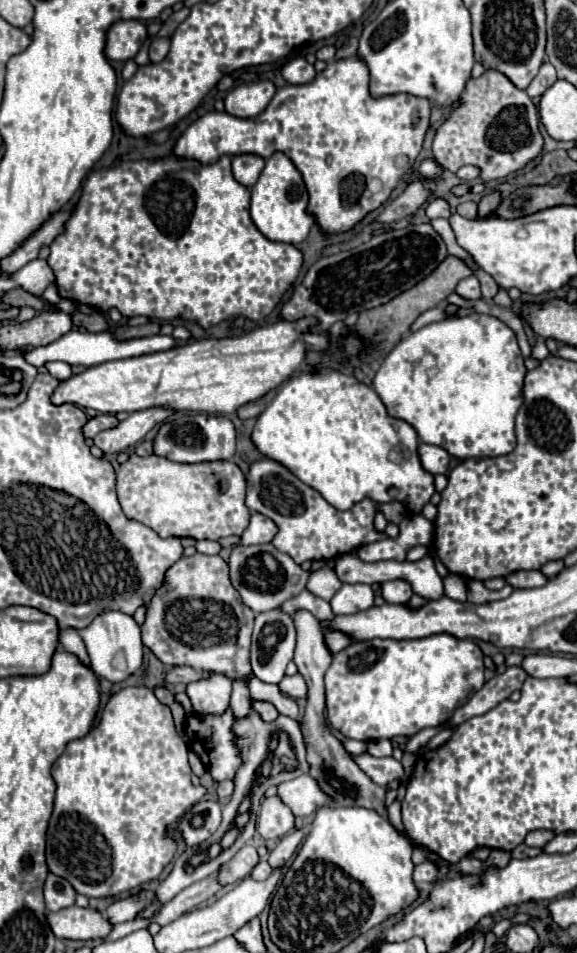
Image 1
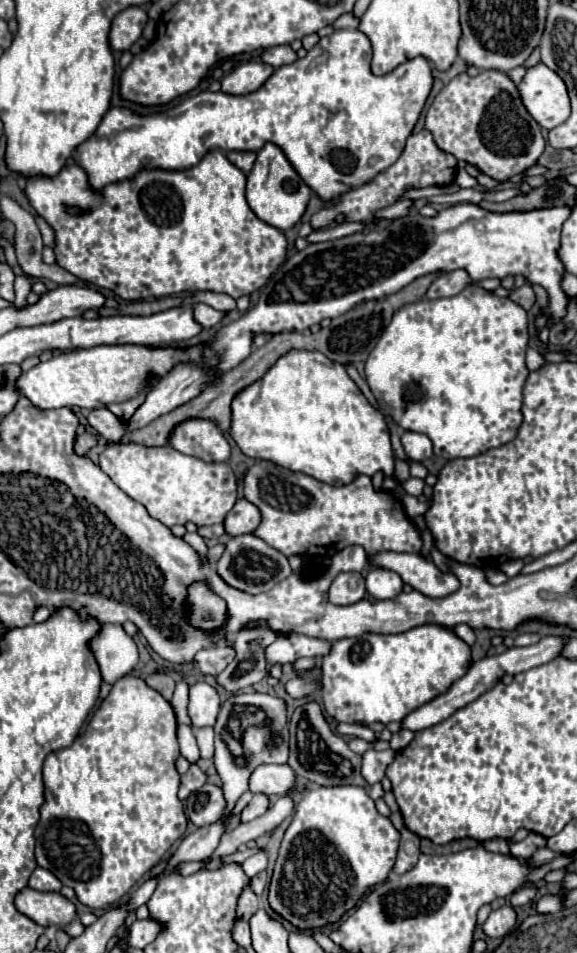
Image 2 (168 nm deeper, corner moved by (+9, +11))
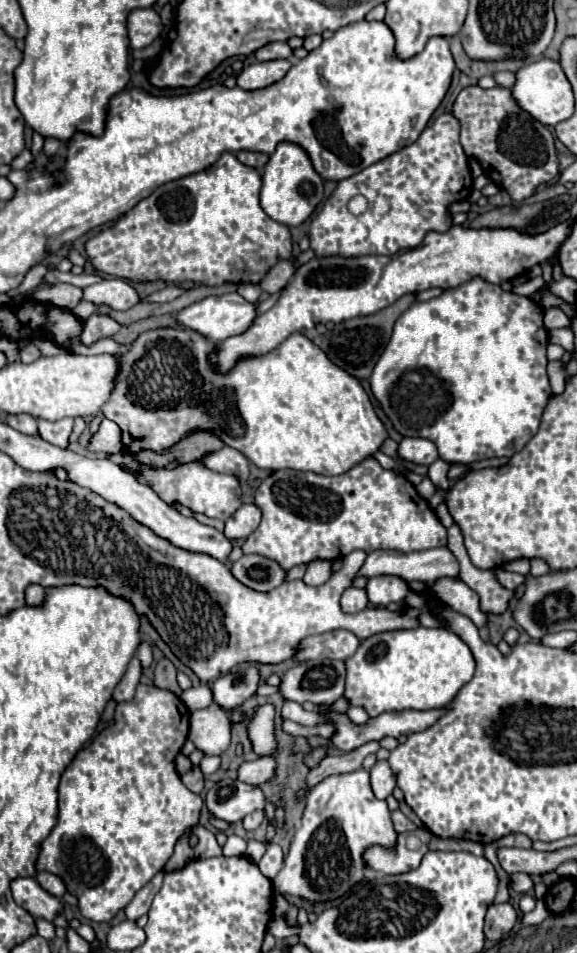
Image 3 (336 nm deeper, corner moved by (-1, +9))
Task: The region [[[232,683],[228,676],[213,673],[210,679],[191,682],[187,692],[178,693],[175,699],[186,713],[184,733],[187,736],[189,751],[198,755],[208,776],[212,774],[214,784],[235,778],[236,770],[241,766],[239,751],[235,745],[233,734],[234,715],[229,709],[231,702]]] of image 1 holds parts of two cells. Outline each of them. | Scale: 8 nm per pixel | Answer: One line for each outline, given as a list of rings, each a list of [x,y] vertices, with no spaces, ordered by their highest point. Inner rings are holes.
[[[213,673],[210,679],[191,682],[187,685],[187,696],[197,714],[219,715],[229,709],[232,683],[228,676]]]
[[[187,693],[176,694],[175,699],[179,704],[182,704],[186,713],[183,732],[188,738],[189,751],[198,755],[198,759],[202,761],[208,776],[212,774],[214,784],[234,779],[236,770],[239,770],[239,766],[241,766],[241,758],[235,745],[233,734],[235,718],[232,715],[232,710],[226,709],[224,714],[219,715],[202,715],[194,711],[192,703],[190,703],[191,698],[187,696]]]

